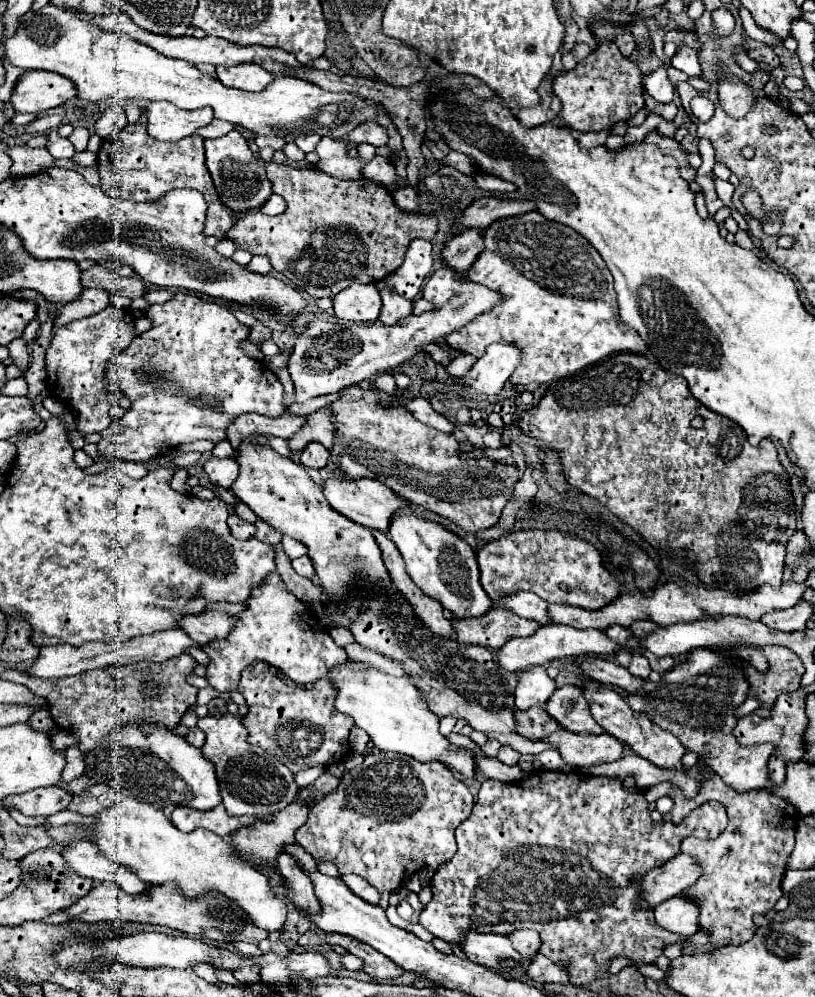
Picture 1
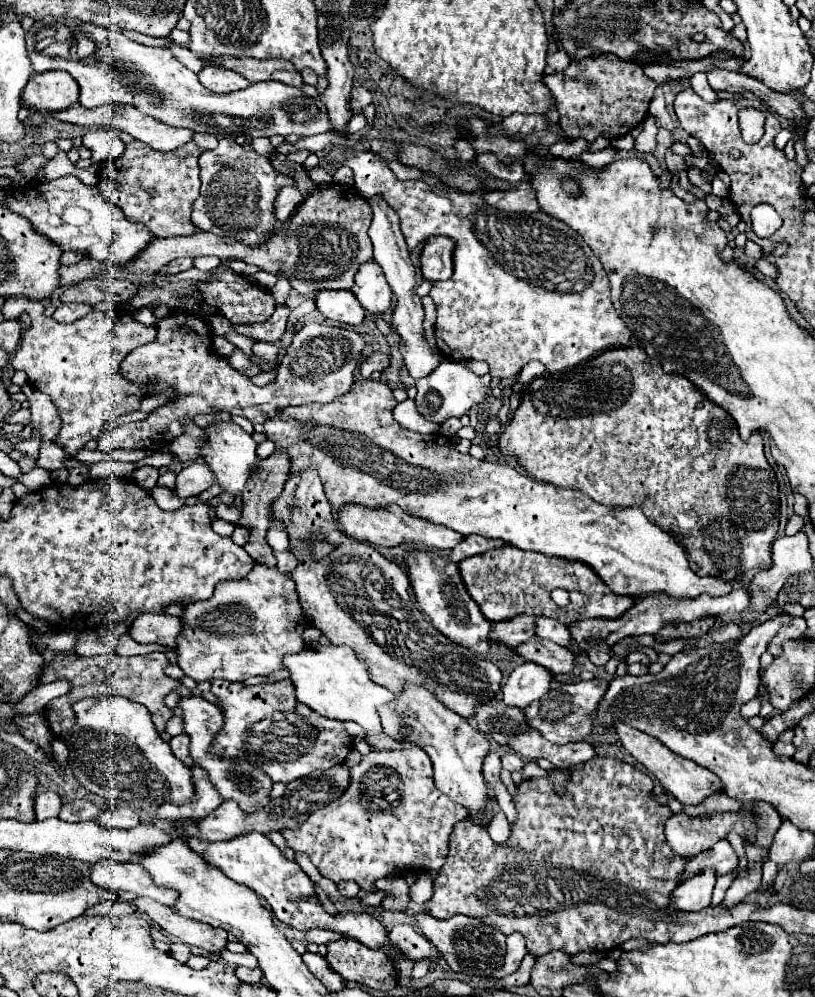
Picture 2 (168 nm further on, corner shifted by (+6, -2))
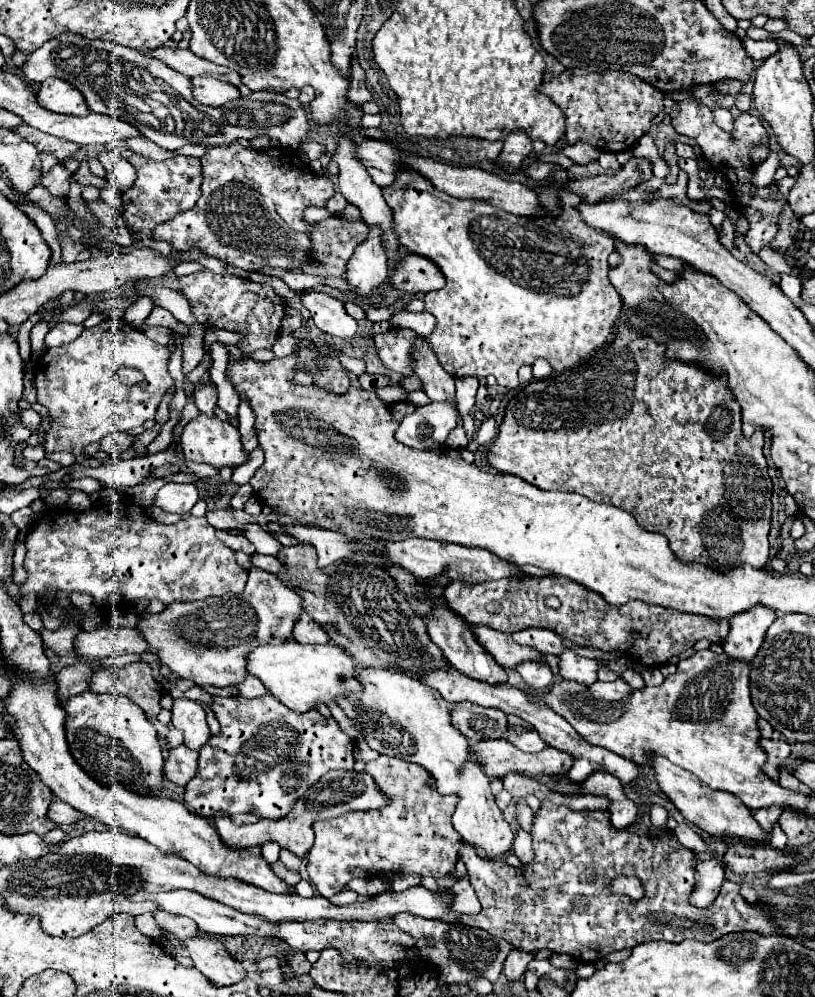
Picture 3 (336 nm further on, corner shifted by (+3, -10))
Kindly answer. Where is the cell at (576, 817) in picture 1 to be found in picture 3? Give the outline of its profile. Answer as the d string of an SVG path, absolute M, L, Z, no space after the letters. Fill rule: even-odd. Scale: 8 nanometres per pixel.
M545 801L545 803L541 805L537 817L533 819L533 833L531 833L531 835L533 835L535 861L533 861L531 865L523 865L523 867L519 867L519 869L513 869L513 867L509 867L507 863L499 863L499 861L485 861L485 859L481 859L481 857L475 853L475 847L463 843L463 851L461 851L459 859L467 865L467 871L469 871L469 877L471 877L471 885L475 887L477 897L479 897L483 909L481 909L479 915L473 915L473 917L471 917L471 915L459 915L459 919L461 919L465 925L469 925L469 927L479 927L479 929L487 931L489 935L495 935L495 937L499 937L499 939L509 941L515 949L523 949L523 951L551 949L551 951L555 951L555 953L567 953L567 955L571 955L573 959L577 959L579 963L595 963L595 961L603 959L607 953L621 951L621 949L633 949L635 945L647 943L647 941L669 941L669 943L681 943L681 941L685 941L685 939L693 939L693 941L715 941L715 939L719 939L721 935L727 935L727 933L733 933L733 931L755 931L755 933L759 933L759 935L775 935L775 933L777 933L777 927L773 925L773 919L771 919L771 911L767 911L765 907L747 903L747 901L739 895L739 885L733 883L733 881L723 881L717 899L715 899L709 907L699 909L699 907L691 905L691 903L689 903L689 895L691 895L693 885L695 885L695 877L693 877L693 875L695 875L695 869L693 869L693 867L695 867L695 853L689 851L689 849L685 849L685 847L677 841L677 837L671 835L669 831L665 831L665 833L661 833L659 837L653 839L653 837L649 835L649 807L639 807L639 813L643 815L643 821L641 821L639 825L631 825L631 827L627 827L627 829L617 831L617 829L611 827L611 823L609 823L609 813L607 813L607 811L591 811L591 813L589 813L589 811L581 811L581 813L575 813L575 811L567 809L567 807L555 805L555 803L551 803L551 801ZM621 873L623 873L623 875L637 875L637 877L641 879L641 883L643 883L643 887L645 887L643 899L633 901L633 899L629 899L629 897L625 897L625 895L613 895L613 893L609 891L609 883L611 883L615 877L619 877Z

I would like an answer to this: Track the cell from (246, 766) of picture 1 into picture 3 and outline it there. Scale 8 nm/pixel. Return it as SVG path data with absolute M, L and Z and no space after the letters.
M173 699L173 719L171 723L183 733L185 737L185 745L189 749L201 749L211 733L207 727L207 719L205 719L205 711L199 703L189 701L189 699Z

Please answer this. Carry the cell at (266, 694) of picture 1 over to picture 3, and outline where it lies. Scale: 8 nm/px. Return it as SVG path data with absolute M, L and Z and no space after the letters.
M239 695L213 697L211 709L221 729L201 747L197 775L185 787L185 805L193 809L195 815L213 817L217 811L225 811L229 815L253 813L263 819L281 819L325 773L333 769L353 769L355 741L341 731L333 717L323 717L315 709L295 713L271 695L255 699L245 699Z

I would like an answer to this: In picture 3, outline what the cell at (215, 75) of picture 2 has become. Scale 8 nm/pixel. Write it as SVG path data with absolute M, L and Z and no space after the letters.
M195 77L191 79L191 83L193 83L193 95L201 105L221 107L233 99L239 99L237 87L223 83L215 77Z

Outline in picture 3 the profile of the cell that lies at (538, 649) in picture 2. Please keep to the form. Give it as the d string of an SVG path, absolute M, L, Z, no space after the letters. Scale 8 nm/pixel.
M469 627L481 647L501 665L501 667L517 667L521 661L541 661L543 657L531 649L515 643L511 635L489 629L489 627Z

